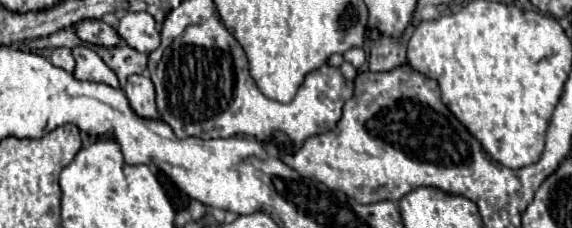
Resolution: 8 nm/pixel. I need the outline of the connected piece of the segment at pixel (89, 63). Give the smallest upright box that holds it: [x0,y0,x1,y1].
[72,46,118,88]

